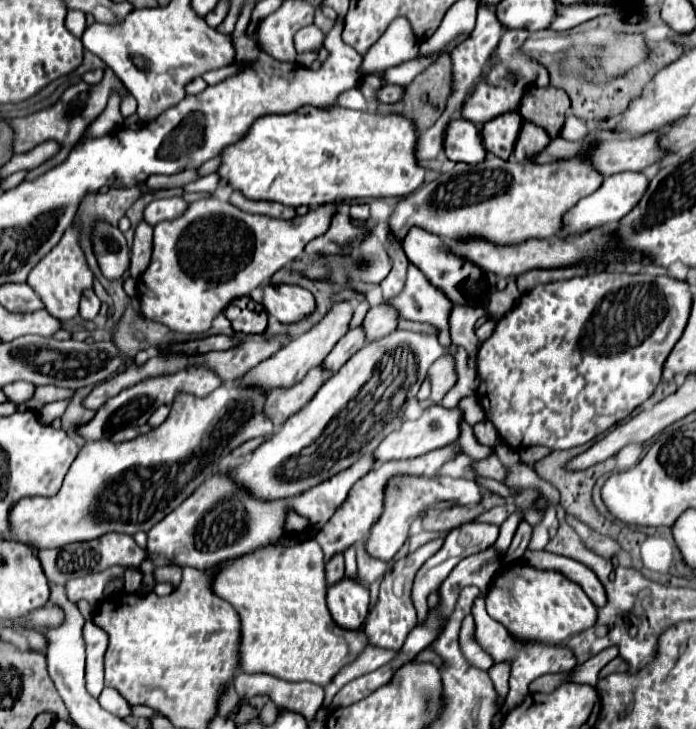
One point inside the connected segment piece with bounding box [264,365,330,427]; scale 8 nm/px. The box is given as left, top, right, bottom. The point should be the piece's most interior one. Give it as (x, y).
(284, 401)

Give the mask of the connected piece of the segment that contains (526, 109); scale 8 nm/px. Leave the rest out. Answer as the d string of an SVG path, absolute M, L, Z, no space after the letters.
M530 87L530 91L526 91L526 95L522 97L522 103L518 105L518 113L522 115L522 119L540 125L552 139L558 137L568 109L568 95L556 87Z

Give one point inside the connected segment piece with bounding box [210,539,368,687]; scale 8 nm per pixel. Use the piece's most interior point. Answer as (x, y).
(279, 591)

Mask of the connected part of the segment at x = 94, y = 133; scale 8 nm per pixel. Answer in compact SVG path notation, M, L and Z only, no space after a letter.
M112 91L106 111L102 111L102 115L98 115L98 119L88 127L86 135L90 137L100 137L106 135L110 131L114 131L116 127L120 127L124 123L124 117L120 115L120 93Z

